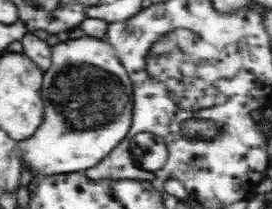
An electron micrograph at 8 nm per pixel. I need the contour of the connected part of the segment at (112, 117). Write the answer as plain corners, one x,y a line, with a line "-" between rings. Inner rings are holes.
82,37
52,47
52,65
44,72
42,96
44,117
39,131
30,139
18,142
21,168
33,177
90,170
125,141
131,129
134,106
132,80
116,57
116,51
106,41

